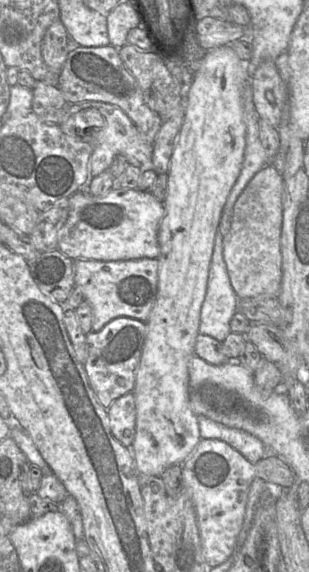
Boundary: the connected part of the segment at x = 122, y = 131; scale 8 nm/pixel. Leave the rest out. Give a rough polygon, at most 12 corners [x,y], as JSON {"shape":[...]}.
{"shape":[[71,103],[59,127],[89,144],[89,180],[118,154],[153,170],[153,143],[125,112]]}

